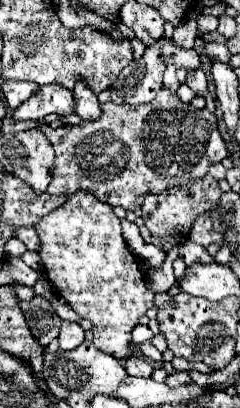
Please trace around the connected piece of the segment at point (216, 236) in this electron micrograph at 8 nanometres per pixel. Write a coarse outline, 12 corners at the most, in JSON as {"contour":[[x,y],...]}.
{"contour":[[210,212],[200,214],[188,238],[196,244],[224,244]]}

